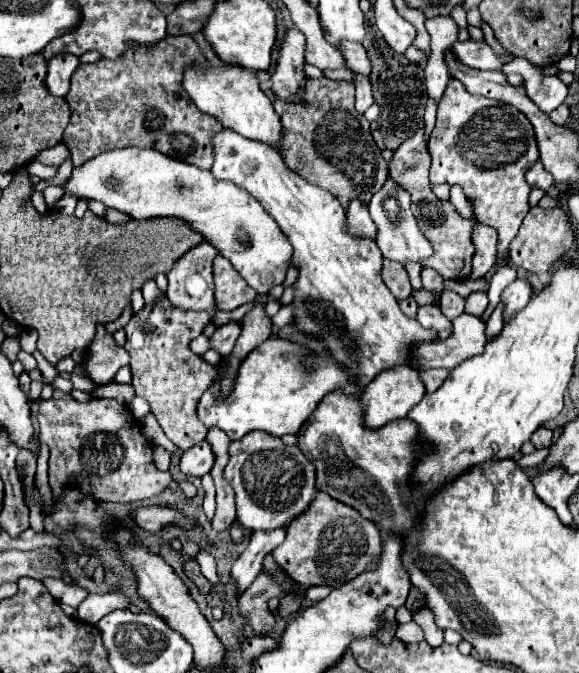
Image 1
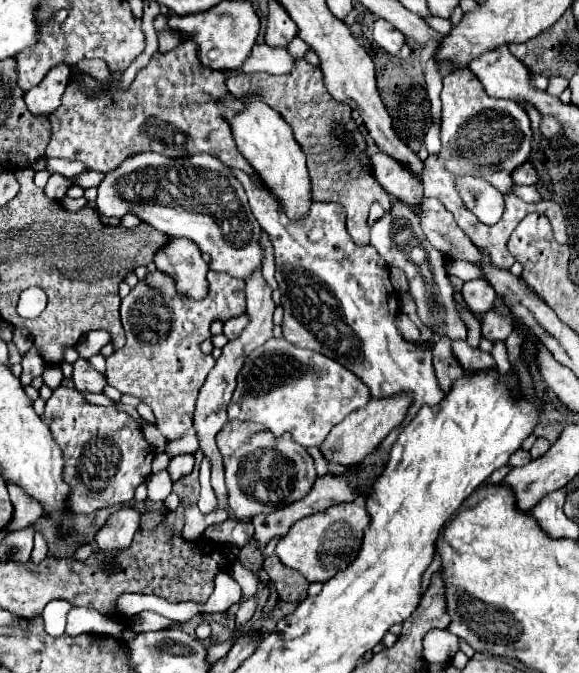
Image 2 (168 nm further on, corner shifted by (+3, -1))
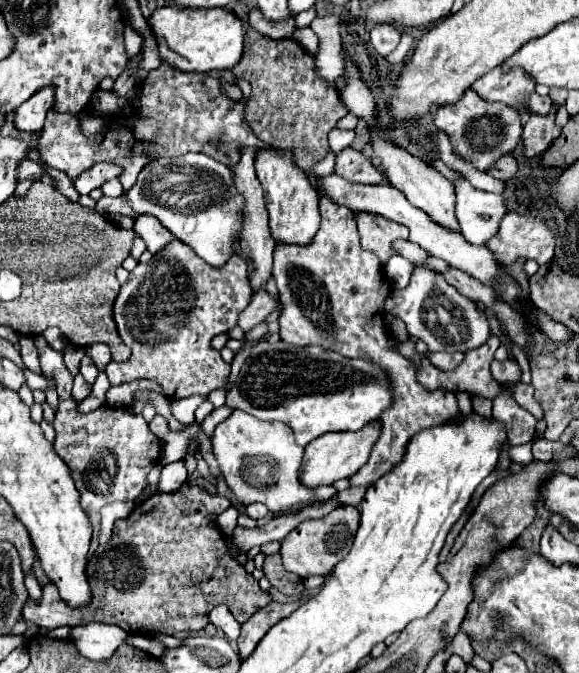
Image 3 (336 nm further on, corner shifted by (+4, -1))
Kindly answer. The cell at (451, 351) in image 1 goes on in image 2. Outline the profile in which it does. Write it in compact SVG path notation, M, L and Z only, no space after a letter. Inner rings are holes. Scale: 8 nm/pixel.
M453 341L453 353L465 371L495 369L495 359L489 353L481 349L471 349L465 341Z

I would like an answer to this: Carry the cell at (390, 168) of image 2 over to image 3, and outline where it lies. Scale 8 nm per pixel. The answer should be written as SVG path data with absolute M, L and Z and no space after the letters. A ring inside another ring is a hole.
M346 147L336 157L334 171L350 183L364 183L364 185L380 185L382 171L362 153L352 147Z

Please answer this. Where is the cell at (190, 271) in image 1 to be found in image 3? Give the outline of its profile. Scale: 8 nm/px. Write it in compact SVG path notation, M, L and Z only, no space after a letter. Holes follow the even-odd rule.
M148 215L136 217L134 231L144 239L146 249L148 249L152 255L156 255L156 253L162 251L168 243L174 241L174 235L172 235L168 229L164 229L154 217L148 217Z

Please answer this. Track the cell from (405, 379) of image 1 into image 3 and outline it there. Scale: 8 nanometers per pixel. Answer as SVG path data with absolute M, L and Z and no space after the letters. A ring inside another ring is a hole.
M372 421L364 425L360 431L342 431L342 433L334 431L316 437L316 441L312 441L312 445L308 445L304 451L300 481L308 487L316 487L316 485L330 485L338 479L350 477L368 461L370 451L380 437L380 431L382 431L380 421Z

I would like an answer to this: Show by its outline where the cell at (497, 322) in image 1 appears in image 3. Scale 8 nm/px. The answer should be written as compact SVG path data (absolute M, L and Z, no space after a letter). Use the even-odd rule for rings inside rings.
M512 383L502 385L502 393L494 397L492 415L494 419L506 423L508 443L522 445L532 439L532 433L536 429L536 417L526 409L520 409L516 399L512 399L512 387L514 387Z

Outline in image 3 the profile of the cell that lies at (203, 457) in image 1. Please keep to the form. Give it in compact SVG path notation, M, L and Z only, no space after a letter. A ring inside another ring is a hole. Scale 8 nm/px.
M168 463L162 467L162 477L158 481L158 487L162 493L174 493L178 491L186 481L186 463Z

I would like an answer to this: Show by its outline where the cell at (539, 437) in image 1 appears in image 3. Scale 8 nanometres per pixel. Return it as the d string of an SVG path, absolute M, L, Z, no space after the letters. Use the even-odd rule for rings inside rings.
M536 439L534 445L532 445L534 459L538 459L538 461L550 461L552 455L554 455L552 447L554 447L552 441L548 441L548 439Z

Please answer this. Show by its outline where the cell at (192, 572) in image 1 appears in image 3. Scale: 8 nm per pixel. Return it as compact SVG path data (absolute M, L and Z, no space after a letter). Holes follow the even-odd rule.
M186 485L182 491L176 493L152 493L148 499L140 501L136 509L126 517L118 519L114 523L114 535L106 545L100 545L94 557L88 561L86 577L92 591L92 601L88 605L82 605L78 609L72 609L60 595L58 587L54 583L42 585L42 599L34 601L28 597L28 601L22 607L22 617L44 627L54 629L62 625L86 625L90 621L98 623L112 623L122 627L128 633L134 635L146 635L146 633L166 633L174 635L178 631L198 631L206 627L208 611L216 605L224 603L228 605L230 613L236 617L238 623L244 623L268 605L272 599L268 593L260 591L258 583L252 579L250 573L228 553L228 545L216 527L216 523L210 521L210 515L218 515L230 507L230 499L220 495L208 495L206 491Z

